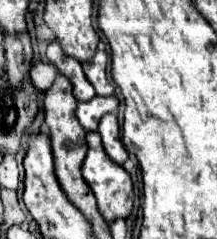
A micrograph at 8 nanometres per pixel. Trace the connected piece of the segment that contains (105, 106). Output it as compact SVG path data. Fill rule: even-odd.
M114 95L110 97L94 97L86 103L78 103L76 109L76 117L80 121L80 125L86 131L96 131L98 129L98 121L102 119L102 115L116 111L118 109L118 99Z

